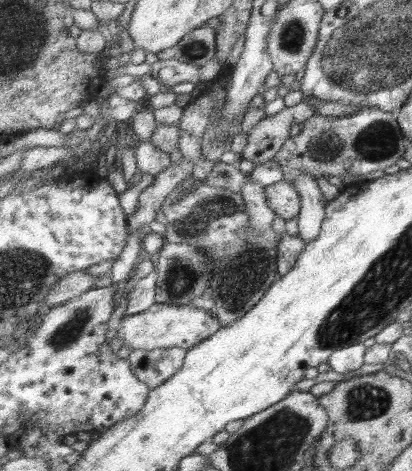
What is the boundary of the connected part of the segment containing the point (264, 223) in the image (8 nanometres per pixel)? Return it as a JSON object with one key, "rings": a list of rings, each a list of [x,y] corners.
{"rings":[[[247,174],[247,182],[240,193],[246,202],[246,213],[250,218],[248,230],[250,232],[263,232],[270,230],[275,220],[275,211],[269,206],[267,187],[257,183]]]}

